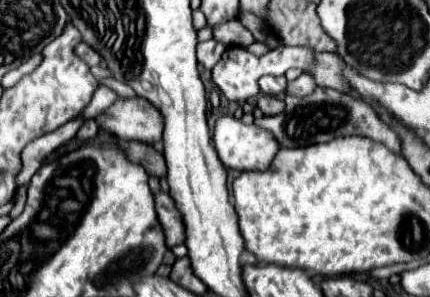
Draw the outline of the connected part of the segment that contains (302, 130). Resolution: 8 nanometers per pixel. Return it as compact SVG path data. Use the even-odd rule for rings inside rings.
M320 86L310 96L304 96L304 98L286 96L284 102L286 102L284 112L276 116L262 116L256 120L256 126L272 132L282 148L300 148L300 146L330 142L332 136L338 134L338 136L364 136L374 142L382 142L392 152L402 156L398 134L394 130L388 130L384 120L378 114L374 114L376 110L370 104L356 100L350 94Z

